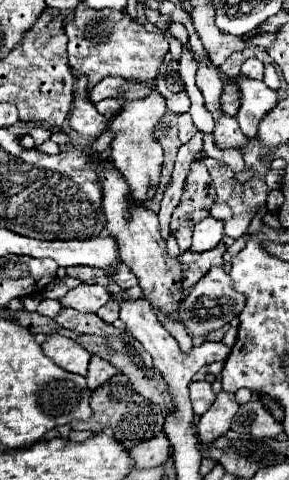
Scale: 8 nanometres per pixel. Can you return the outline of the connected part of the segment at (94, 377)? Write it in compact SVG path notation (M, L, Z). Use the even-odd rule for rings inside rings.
M93 355L91 361L89 361L89 373L87 373L87 385L89 385L89 389L93 391L95 387L103 385L115 373L119 373L119 371L111 363L107 363L105 359L99 359L99 357Z

